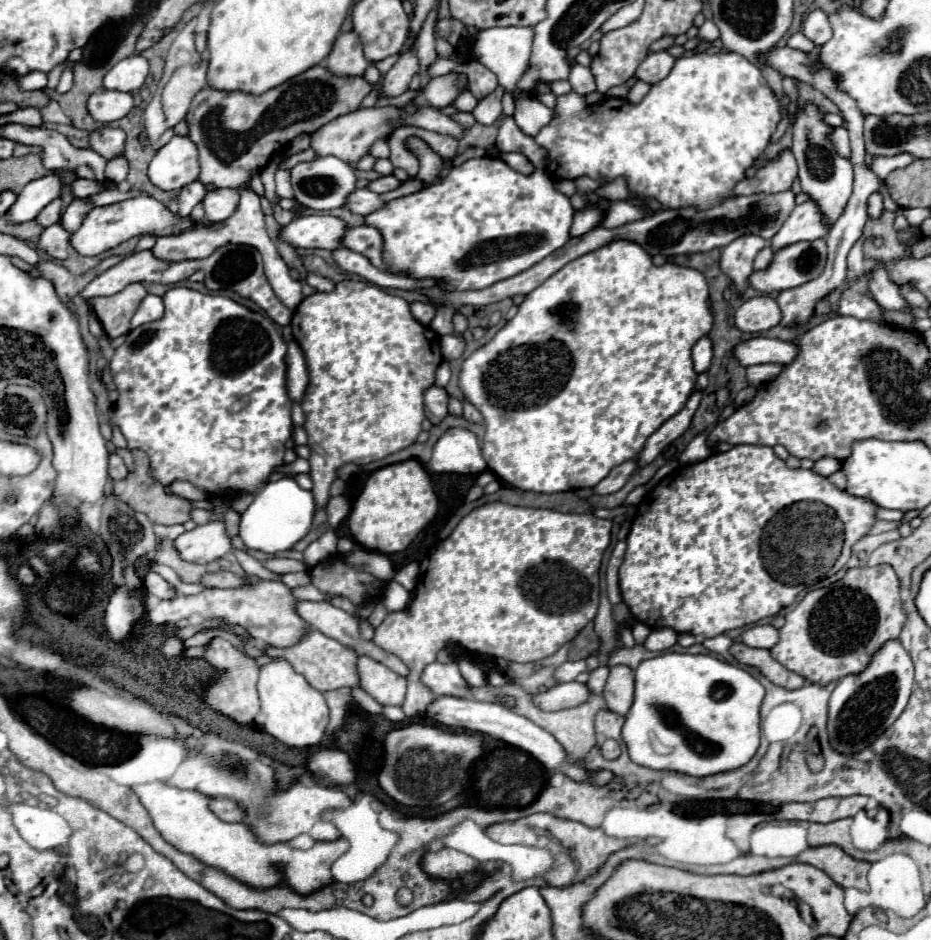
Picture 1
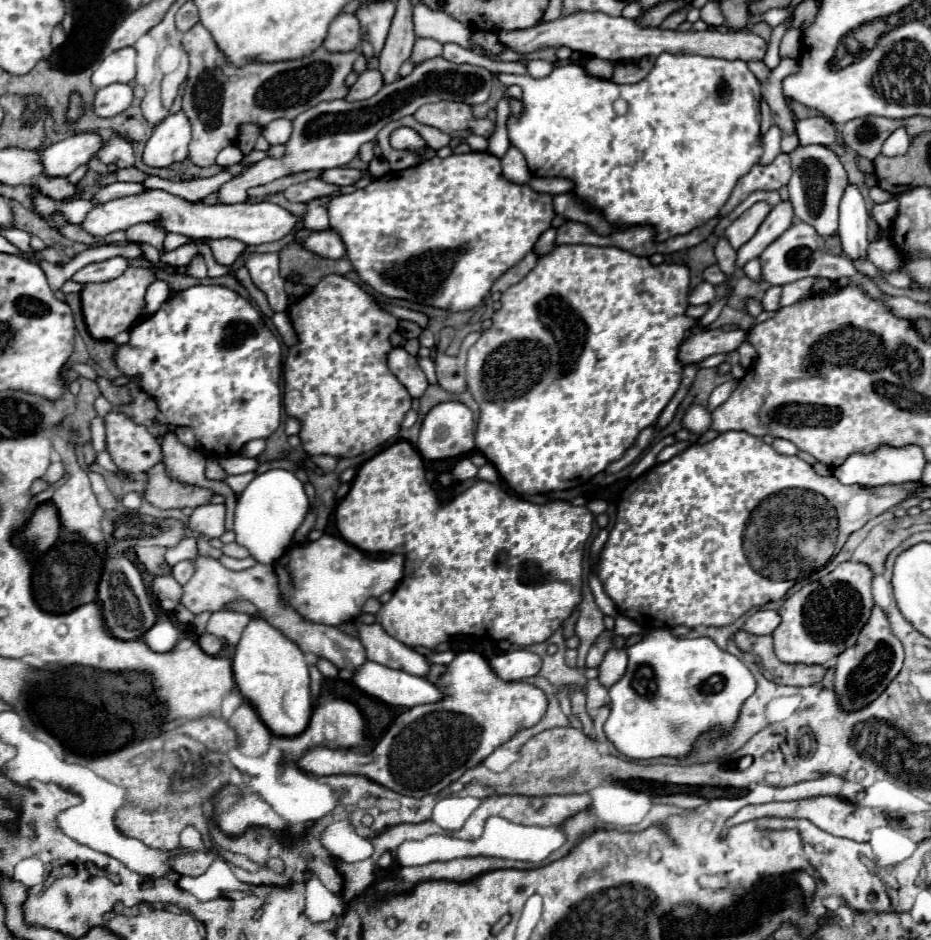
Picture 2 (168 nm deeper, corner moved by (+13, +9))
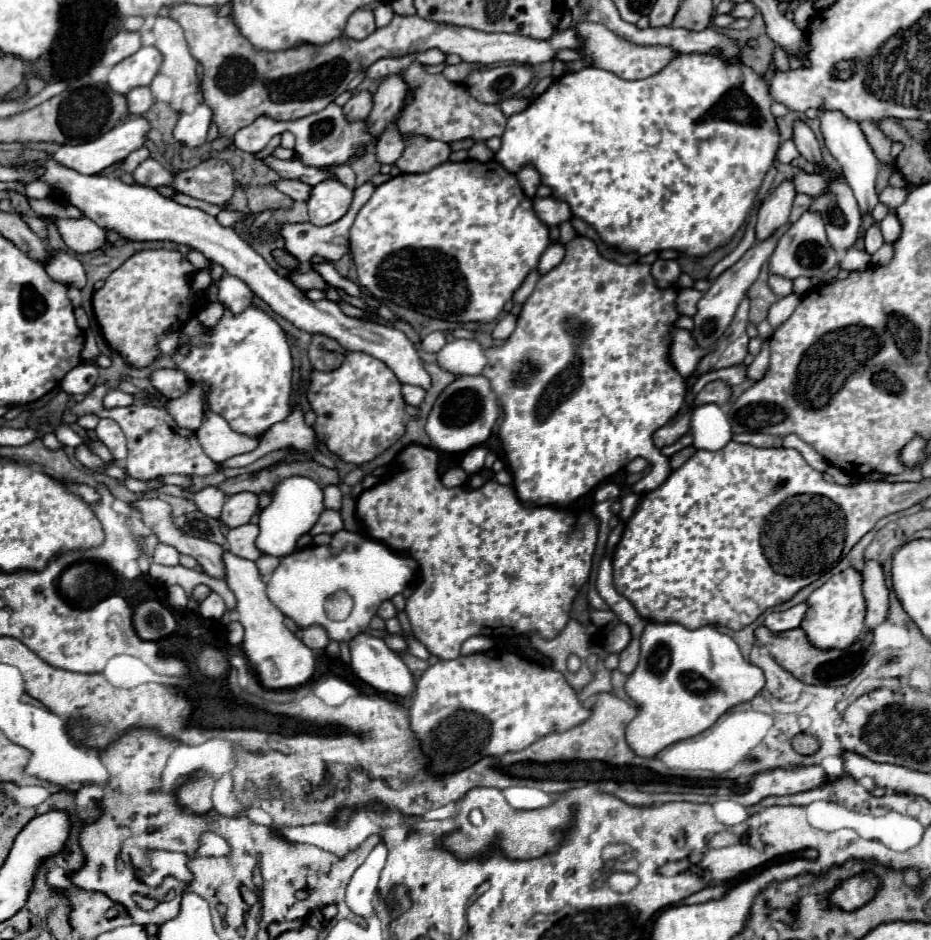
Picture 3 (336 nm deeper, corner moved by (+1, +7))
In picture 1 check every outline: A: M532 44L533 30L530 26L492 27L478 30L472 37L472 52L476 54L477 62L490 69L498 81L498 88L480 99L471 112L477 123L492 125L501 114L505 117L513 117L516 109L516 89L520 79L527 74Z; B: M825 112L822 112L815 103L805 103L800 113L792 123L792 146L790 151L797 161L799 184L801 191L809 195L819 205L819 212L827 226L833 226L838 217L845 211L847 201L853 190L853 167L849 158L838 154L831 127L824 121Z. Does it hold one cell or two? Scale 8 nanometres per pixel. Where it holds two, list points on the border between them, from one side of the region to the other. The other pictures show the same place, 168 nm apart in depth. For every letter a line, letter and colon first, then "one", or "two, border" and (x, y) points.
A: two, border (498, 88), (502, 89), (500, 97), (501, 113)
B: one

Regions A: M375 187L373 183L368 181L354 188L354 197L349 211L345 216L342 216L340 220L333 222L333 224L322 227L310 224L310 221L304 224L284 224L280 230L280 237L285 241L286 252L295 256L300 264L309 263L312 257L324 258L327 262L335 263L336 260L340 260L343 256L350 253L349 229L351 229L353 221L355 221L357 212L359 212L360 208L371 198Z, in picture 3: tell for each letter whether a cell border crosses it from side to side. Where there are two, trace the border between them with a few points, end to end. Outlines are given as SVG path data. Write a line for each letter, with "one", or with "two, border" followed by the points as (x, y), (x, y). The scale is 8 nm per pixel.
A: one

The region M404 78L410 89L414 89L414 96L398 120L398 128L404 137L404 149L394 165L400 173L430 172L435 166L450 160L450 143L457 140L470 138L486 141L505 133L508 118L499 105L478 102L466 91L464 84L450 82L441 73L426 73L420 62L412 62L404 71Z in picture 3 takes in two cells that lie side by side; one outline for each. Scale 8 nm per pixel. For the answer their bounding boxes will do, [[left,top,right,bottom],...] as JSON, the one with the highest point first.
[[398,62,508,143],[394,133,452,174]]

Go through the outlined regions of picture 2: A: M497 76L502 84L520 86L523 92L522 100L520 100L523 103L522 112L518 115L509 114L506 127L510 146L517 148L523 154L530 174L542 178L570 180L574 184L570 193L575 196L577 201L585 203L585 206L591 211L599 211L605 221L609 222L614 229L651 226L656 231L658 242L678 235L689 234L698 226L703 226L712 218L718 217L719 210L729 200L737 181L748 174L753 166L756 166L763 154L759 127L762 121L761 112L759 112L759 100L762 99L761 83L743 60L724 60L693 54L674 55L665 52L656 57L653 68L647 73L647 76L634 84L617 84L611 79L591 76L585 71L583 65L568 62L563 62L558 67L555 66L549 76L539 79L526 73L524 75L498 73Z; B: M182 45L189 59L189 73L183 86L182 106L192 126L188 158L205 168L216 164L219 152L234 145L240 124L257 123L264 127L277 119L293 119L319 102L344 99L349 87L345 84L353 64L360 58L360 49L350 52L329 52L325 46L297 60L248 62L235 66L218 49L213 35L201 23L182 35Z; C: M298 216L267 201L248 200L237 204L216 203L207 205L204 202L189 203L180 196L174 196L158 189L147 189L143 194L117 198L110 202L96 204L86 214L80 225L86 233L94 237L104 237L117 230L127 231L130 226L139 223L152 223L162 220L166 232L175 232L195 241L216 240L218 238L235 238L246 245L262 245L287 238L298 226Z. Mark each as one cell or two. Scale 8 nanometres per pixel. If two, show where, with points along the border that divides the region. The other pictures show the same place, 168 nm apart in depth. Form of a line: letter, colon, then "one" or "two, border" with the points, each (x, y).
A: one
B: one
C: one

